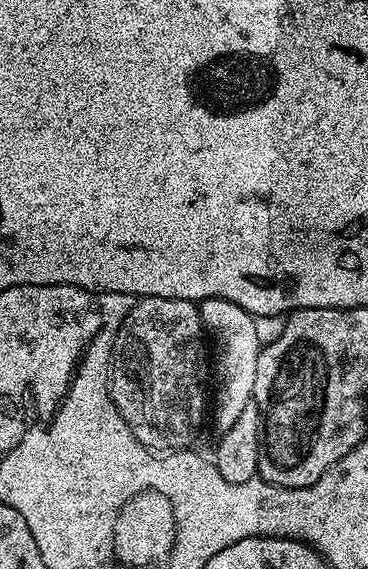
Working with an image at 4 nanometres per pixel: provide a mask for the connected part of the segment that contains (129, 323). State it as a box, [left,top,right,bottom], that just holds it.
[109,298,209,452]

